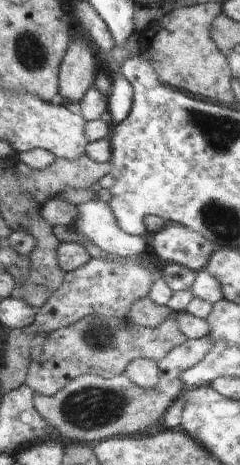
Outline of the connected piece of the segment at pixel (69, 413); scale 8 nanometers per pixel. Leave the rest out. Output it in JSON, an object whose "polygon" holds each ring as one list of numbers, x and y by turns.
{"polygon":[[207,335,202,338,187,339,181,345,178,345,177,347,171,349,171,351,169,351,169,353,167,353,167,355,163,359,160,359,157,362,158,368,160,369,160,374,159,374,157,385,152,390,143,390,142,387,139,387,137,384,134,384,124,373,110,378,104,378,97,374,83,374,67,382,67,385,64,385,58,392,55,392,52,396,35,394,33,398,35,409,42,415,42,418,45,419,45,421,47,421,49,427,51,427,51,429,60,438,62,442,65,441,77,442,81,440,81,441,85,441,85,443,97,443,100,442,101,440,116,438,118,435,137,436,137,435,144,435,145,433,154,432,160,427,163,414,167,411,167,409,169,409,169,407,171,407,171,404,182,395,183,390,186,389,185,385,183,385,182,381,180,380,180,373,184,372,186,369,189,369,190,367,193,367,196,363,199,363,199,361,201,361,201,358,205,356,206,353,211,349,211,346,212,346,212,341,210,337]]}

